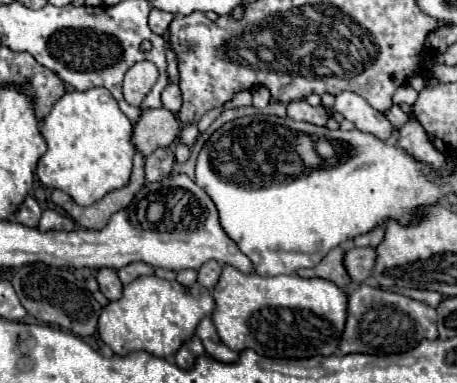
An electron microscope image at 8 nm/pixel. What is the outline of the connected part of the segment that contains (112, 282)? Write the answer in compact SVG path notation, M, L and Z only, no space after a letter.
M101 268L95 274L97 282L99 282L99 290L105 294L107 300L119 300L121 298L121 280L117 278L117 272L111 268Z

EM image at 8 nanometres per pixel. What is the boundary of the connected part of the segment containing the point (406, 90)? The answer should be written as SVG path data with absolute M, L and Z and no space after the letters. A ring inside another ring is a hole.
M409 85L400 86L397 91L394 93L392 97L392 101L396 105L400 105L401 103L406 103L412 106L418 97L418 92L415 91Z

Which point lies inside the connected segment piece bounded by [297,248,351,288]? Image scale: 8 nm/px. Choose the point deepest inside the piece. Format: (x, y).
(331, 268)

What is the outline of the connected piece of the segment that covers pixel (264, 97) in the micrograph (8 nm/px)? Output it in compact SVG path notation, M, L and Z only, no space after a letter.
M255 86L251 92L253 92L253 106L255 108L265 108L269 104L271 94L269 94L269 90L265 86Z

